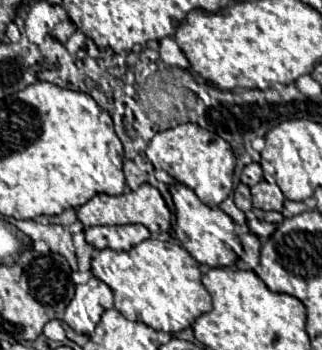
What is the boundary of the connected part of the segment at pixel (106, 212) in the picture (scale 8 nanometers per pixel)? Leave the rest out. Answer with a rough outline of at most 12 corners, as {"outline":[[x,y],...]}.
{"outline":[[149,183],[111,197],[95,195],[77,209],[91,225],[141,223],[171,229],[171,211]]}

